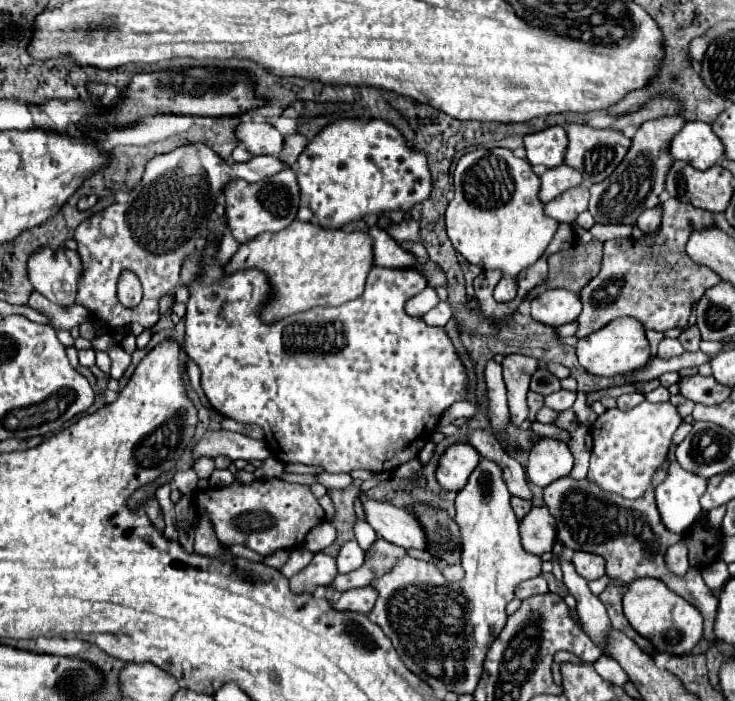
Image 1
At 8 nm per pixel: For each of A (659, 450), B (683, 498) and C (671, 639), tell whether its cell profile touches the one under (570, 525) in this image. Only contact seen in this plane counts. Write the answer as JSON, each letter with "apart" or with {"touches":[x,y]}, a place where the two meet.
{"A":{"touches":[620,494]},"B":{"touches":[659,513]},"C":{"touches":[677,594]}}

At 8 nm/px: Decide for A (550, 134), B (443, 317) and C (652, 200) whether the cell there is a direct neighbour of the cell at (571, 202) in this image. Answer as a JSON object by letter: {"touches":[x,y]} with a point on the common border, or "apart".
{"A":"apart","B":"apart","C":{"touches":[588,198]}}

